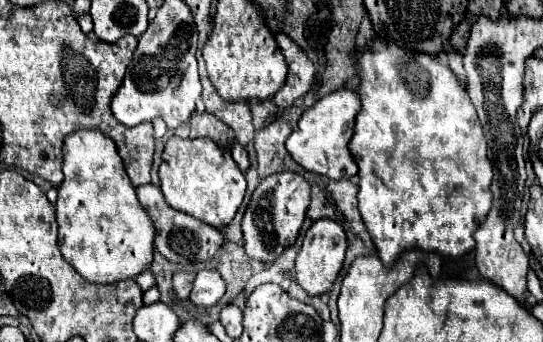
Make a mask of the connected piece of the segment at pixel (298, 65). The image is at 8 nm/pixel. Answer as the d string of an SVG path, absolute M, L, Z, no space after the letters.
M276 32L276 42L284 50L282 54L288 62L288 78L286 84L276 92L274 102L278 102L278 106L290 108L298 98L302 98L308 92L314 80L314 66L310 58L304 54L304 50L300 50L300 46L292 42L288 34Z

